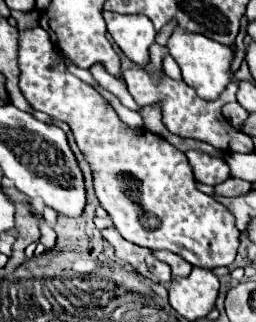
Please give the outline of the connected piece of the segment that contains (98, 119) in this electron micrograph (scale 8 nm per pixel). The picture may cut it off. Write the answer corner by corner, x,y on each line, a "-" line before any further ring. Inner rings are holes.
42,27
18,33
18,65
18,85
32,109
70,125
92,169
94,193
124,239
140,247
172,251
202,269
226,267
234,261
240,245
236,219
224,205
196,189
182,151
148,129
132,129
120,121
94,87
68,71

